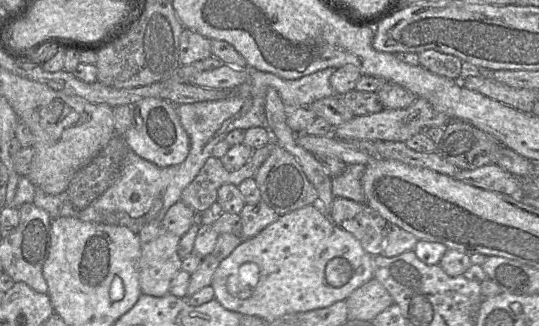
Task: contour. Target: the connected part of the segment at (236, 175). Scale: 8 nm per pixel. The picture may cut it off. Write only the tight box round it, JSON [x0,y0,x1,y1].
[181,143,275,212]

